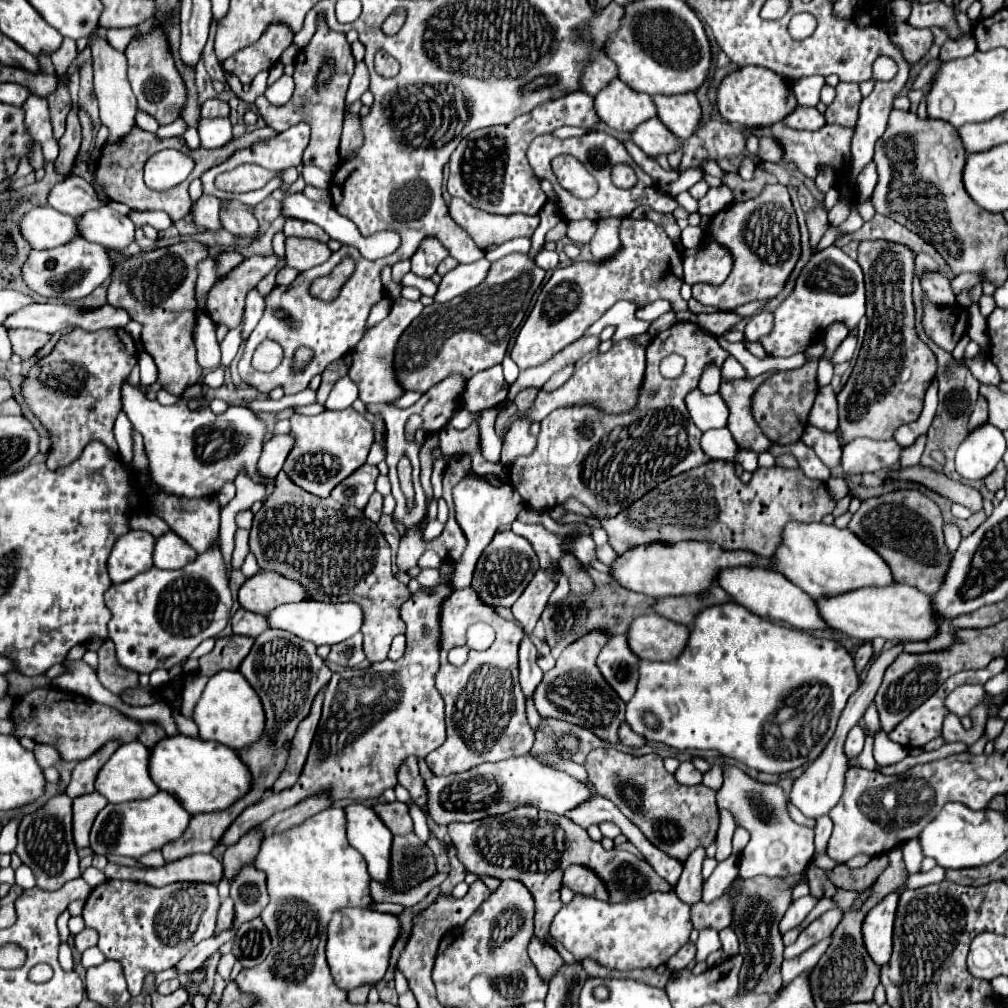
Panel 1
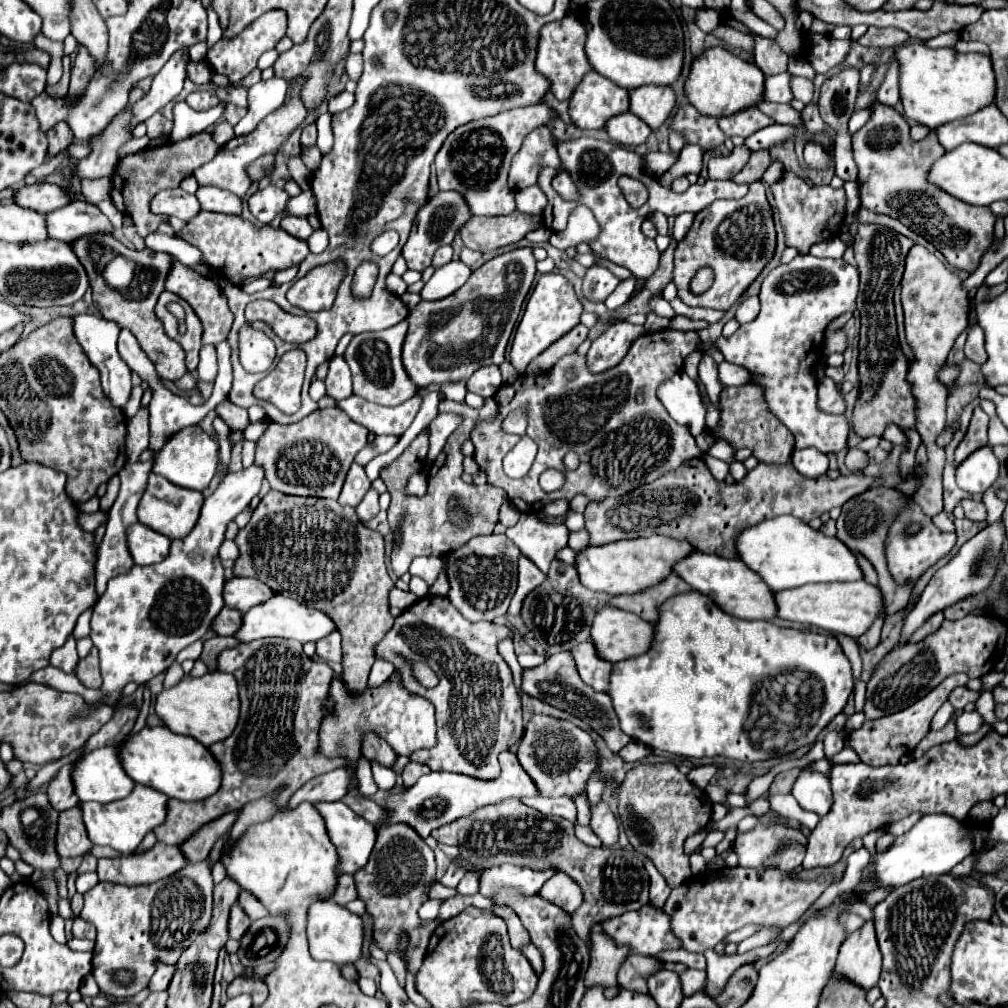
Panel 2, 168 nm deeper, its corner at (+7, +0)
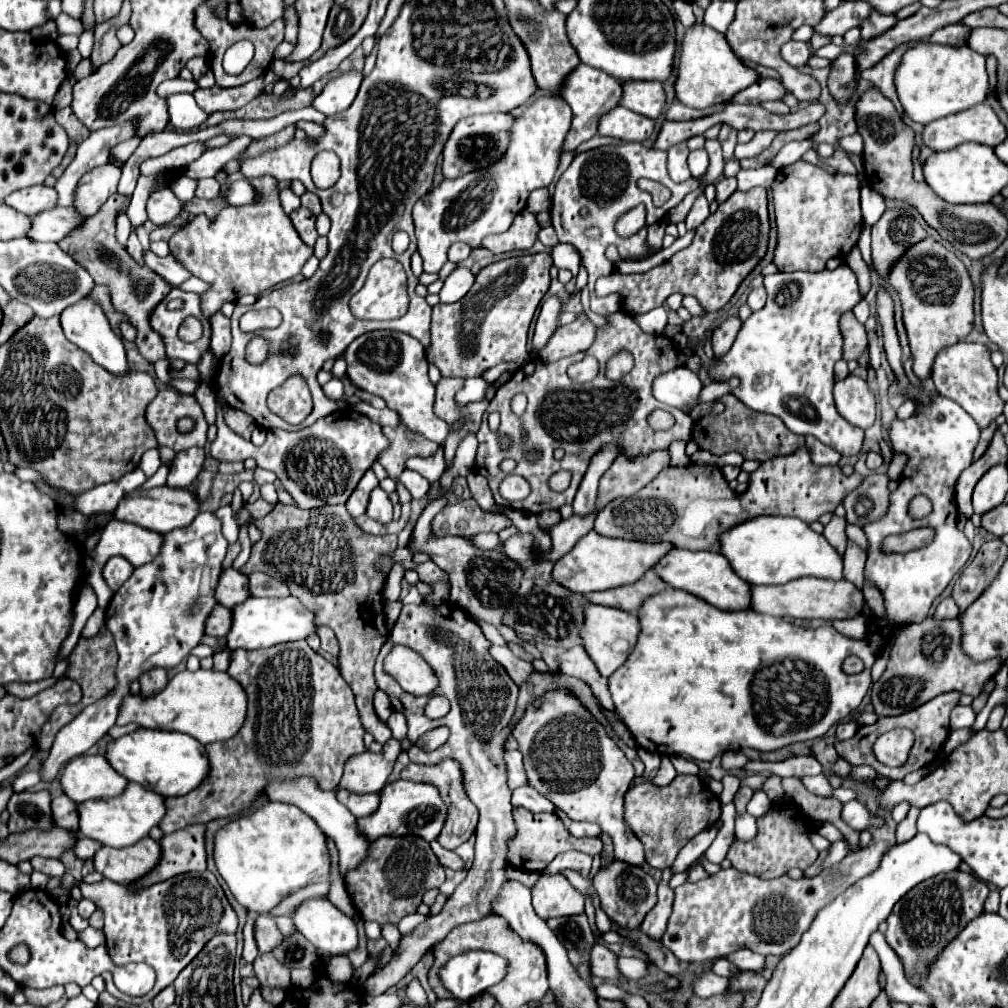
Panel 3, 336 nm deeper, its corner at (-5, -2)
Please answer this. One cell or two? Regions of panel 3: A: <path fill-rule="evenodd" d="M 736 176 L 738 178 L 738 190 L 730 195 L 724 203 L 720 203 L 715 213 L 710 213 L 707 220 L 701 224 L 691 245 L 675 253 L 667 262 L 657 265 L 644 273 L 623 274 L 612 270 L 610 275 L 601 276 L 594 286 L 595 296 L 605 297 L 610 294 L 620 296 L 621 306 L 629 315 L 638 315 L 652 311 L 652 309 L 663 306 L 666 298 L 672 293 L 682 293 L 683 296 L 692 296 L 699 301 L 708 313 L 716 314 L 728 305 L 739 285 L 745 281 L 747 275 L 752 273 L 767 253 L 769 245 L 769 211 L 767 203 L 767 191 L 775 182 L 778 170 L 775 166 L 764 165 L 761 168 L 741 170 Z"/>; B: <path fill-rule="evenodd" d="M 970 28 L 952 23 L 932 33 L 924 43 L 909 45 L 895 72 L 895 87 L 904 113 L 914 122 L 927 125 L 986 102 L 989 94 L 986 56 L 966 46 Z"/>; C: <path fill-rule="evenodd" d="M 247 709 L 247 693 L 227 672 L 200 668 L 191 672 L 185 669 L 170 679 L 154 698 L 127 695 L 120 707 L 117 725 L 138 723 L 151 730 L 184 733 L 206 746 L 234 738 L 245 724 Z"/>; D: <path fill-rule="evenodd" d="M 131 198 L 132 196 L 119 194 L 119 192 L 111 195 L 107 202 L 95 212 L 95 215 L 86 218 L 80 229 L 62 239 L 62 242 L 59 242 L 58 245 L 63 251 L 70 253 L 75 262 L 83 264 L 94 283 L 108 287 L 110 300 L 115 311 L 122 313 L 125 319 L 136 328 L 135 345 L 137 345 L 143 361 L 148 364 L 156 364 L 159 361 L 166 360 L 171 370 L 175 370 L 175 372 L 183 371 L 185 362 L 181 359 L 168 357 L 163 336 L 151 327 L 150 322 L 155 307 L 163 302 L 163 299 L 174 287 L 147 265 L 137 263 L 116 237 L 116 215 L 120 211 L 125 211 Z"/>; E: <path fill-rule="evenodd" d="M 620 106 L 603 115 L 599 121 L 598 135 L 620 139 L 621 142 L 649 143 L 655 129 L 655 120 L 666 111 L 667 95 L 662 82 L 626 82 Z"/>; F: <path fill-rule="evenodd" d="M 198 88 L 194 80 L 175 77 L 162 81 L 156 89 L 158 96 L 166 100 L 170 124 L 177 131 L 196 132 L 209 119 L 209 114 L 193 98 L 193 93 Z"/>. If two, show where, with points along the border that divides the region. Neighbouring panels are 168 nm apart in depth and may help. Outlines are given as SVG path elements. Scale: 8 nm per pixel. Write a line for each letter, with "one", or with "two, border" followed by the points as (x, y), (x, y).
A: two, border (738, 190), (745, 191), (754, 186), (762, 186), (768, 190)
B: two, border (926, 42), (946, 44), (965, 45)
C: one
D: one
E: two, border (620, 106), (625, 106), (654, 120)
F: two, border (192, 94), (184, 91), (176, 92), (174, 94), (171, 93), (165, 99)

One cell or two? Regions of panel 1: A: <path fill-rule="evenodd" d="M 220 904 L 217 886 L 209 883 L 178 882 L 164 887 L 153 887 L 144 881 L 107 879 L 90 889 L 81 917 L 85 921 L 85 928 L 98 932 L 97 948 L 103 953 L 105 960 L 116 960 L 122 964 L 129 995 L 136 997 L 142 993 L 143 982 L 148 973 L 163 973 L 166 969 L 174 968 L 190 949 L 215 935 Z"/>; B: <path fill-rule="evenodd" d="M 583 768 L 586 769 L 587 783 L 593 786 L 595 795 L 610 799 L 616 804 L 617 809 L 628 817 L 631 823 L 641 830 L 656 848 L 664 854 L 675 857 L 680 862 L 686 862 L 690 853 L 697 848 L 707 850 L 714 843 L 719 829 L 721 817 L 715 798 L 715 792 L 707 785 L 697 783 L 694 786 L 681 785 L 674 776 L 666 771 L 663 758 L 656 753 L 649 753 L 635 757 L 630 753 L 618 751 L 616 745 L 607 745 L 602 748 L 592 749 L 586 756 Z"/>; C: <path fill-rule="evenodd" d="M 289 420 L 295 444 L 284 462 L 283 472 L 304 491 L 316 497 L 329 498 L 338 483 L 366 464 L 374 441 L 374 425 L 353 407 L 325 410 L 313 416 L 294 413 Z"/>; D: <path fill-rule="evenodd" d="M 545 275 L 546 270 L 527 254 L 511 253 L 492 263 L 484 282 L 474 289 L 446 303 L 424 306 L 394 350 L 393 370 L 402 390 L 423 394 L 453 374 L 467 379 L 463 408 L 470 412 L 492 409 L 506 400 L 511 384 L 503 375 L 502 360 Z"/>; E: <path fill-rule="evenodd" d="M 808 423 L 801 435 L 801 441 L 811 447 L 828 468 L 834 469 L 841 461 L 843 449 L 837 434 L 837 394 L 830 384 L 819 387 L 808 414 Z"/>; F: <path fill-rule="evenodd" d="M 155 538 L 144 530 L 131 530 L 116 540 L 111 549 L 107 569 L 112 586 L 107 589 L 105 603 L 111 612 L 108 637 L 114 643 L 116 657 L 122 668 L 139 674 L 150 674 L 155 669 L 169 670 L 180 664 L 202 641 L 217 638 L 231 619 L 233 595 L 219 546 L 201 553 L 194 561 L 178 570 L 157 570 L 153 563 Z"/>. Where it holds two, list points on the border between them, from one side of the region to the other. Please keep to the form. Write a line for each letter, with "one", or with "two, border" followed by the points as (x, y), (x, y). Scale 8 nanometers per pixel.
A: one
B: one
C: one
D: two, border (500, 364), (483, 368), (467, 380)
E: two, border (809, 424), (827, 432), (836, 432)
F: two, border (153, 566), (127, 580), (112, 584)

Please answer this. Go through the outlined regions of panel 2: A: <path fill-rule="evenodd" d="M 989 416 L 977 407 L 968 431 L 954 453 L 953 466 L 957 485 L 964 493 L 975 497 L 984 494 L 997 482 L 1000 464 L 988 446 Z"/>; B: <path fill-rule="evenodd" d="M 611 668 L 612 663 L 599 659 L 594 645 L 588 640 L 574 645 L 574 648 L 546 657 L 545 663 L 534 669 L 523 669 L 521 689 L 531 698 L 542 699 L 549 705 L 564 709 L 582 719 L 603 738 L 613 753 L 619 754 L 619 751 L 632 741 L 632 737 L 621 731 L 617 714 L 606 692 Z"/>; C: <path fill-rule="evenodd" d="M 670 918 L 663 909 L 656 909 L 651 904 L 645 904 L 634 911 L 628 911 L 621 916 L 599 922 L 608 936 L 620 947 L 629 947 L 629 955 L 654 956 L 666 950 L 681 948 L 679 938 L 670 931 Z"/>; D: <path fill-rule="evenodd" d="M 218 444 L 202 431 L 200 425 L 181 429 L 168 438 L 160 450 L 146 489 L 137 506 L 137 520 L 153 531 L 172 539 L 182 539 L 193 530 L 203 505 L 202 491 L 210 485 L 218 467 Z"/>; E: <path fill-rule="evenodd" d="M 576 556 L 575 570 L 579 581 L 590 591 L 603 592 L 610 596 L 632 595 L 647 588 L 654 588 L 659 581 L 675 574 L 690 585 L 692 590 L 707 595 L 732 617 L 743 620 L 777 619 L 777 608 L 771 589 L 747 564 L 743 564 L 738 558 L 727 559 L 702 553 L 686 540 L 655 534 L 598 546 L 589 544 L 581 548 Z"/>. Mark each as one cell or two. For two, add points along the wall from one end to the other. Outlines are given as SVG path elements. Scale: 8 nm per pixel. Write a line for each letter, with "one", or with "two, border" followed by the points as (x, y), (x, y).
A: two, border (987, 446), (985, 445), (975, 450), (955, 469)
B: two, border (569, 649), (578, 676), (594, 690), (605, 692)
C: one
D: two, border (152, 472), (163, 476), (171, 483), (180, 487), (200, 492)
E: two, border (695, 551), (690, 552), (672, 568), (674, 573)

